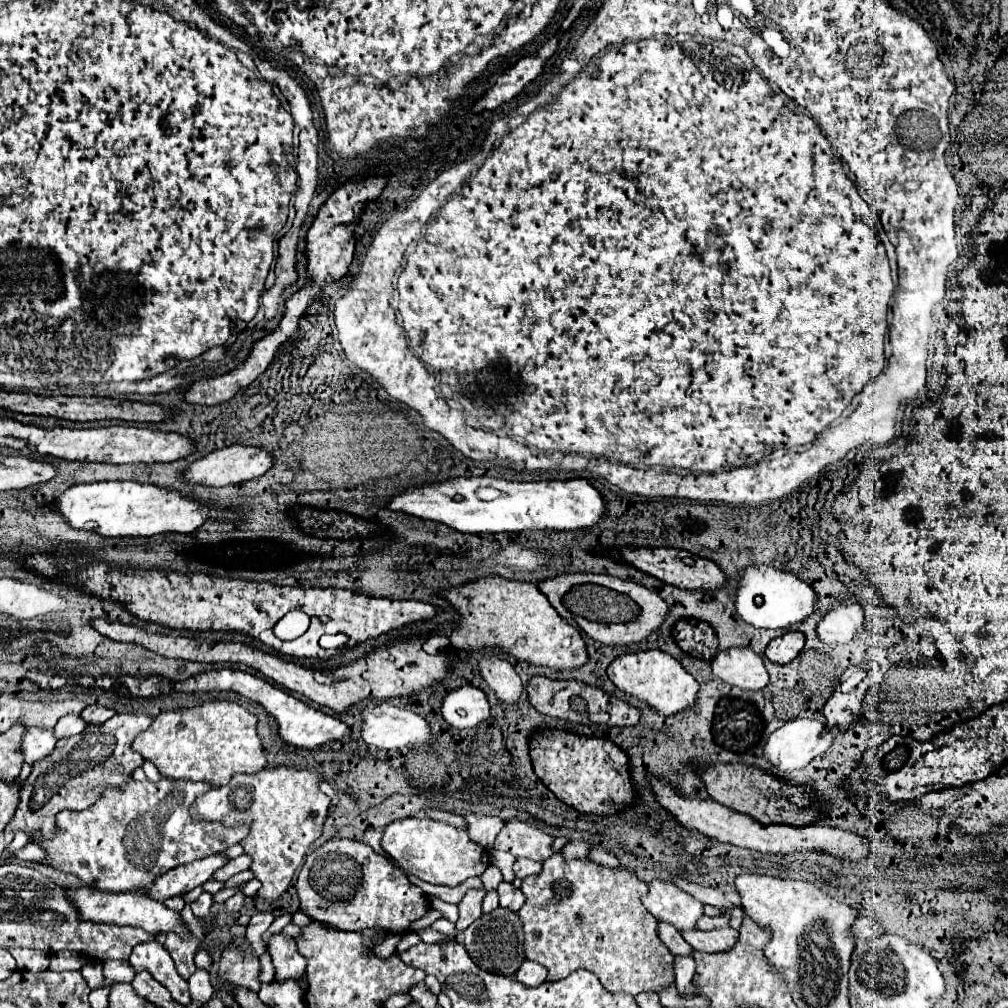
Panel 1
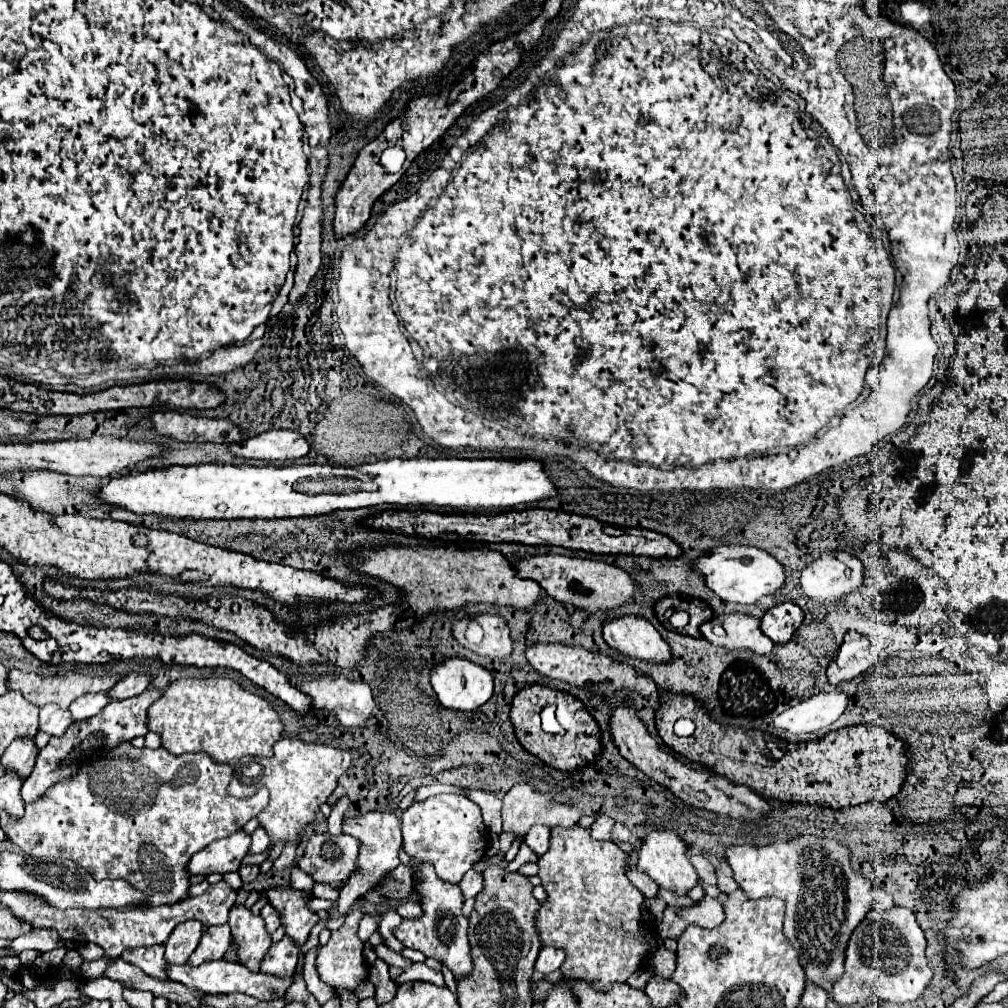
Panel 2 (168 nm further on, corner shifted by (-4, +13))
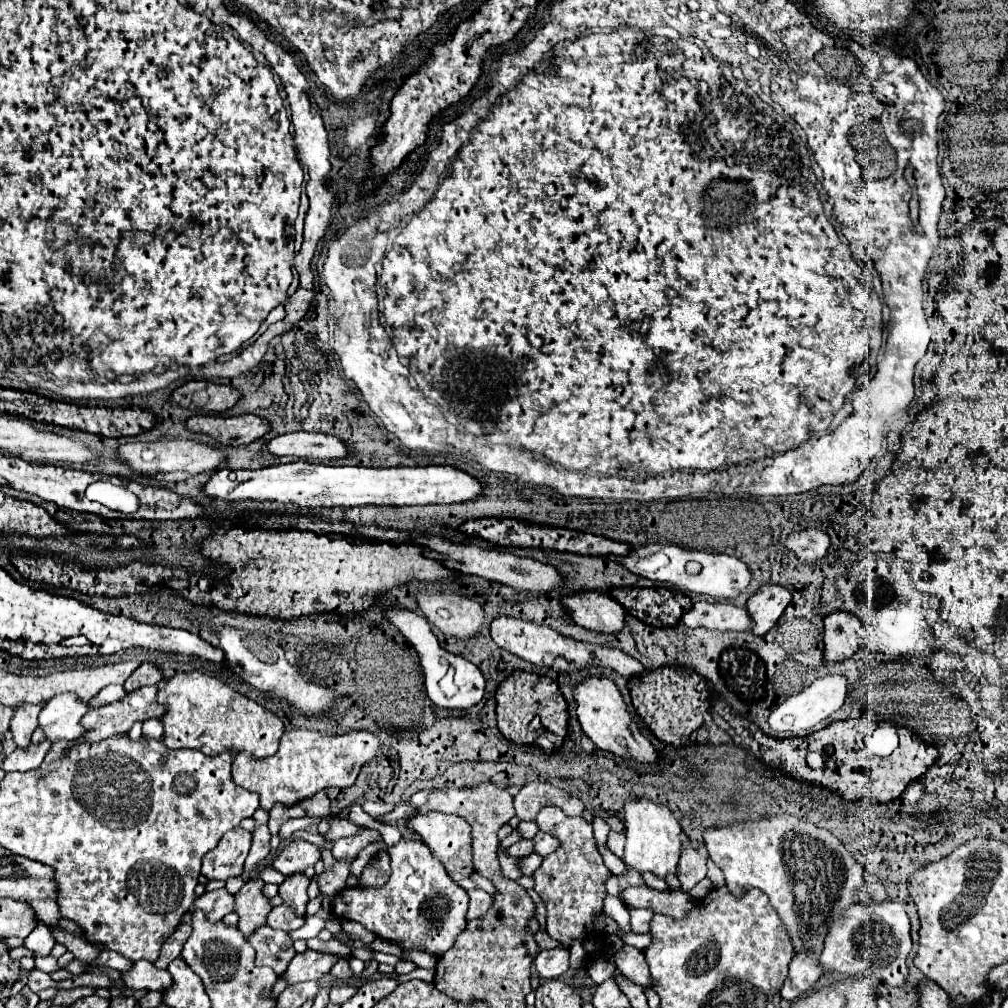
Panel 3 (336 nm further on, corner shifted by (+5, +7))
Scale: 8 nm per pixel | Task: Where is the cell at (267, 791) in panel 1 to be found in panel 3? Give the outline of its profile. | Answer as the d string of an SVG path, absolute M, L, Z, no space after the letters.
M308 729L286 731L280 739L280 749L272 757L258 759L250 753L236 753L232 763L234 783L256 791L260 795L260 807L272 809L274 803L298 803L308 795L314 795L328 787L350 787L354 785L360 767L370 761L378 751L378 737L372 731L348 731L344 735L328 735Z

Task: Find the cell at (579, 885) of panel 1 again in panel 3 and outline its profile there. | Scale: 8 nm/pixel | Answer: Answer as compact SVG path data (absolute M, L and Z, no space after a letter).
M544 805L536 815L536 823L540 831L552 833L560 839L560 849L544 857L542 865L534 871L534 889L548 909L546 933L570 947L572 939L586 941L590 935L596 935L596 925L592 919L602 911L602 901L606 895L604 881L610 877L610 871L596 849L592 825L586 823L584 817L568 817L560 807Z

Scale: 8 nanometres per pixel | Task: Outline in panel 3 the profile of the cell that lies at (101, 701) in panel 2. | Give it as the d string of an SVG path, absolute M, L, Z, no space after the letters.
M108 685L108 687L104 687L96 697L94 697L94 701L92 701L92 705L100 705L100 707L104 707L104 705L108 705L108 703L112 703L112 701L120 701L122 697L124 697L124 687L122 685Z

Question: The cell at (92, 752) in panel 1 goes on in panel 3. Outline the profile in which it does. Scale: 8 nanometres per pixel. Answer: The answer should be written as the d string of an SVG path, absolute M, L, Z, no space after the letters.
M140 687L116 703L110 703L98 711L90 711L84 717L84 727L90 731L82 739L100 741L116 733L128 733L136 721L162 717L166 707L156 701L156 693L158 687Z

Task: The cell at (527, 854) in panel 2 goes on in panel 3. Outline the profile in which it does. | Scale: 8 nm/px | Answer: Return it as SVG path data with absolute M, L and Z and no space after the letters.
M532 853L529 856L519 858L518 865L522 873L531 876L534 871L541 865L543 857L539 854Z

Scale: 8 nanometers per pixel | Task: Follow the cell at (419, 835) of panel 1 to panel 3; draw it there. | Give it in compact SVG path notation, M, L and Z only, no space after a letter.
M426 813L426 815L416 815L408 821L408 827L414 829L424 843L430 847L430 851L434 855L440 857L442 865L446 867L448 875L464 889L474 889L476 883L470 879L470 875L474 873L474 865L472 865L472 835L470 835L470 827L464 819L460 819L458 815L446 815L446 813Z

